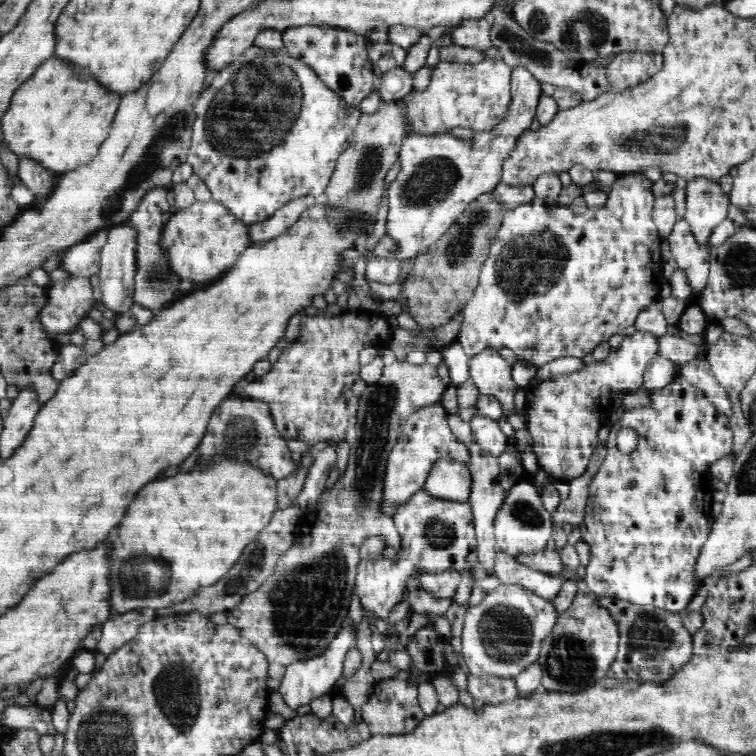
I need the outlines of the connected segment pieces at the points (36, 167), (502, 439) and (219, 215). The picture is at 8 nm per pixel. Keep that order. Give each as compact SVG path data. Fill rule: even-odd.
M20 158L20 180L32 192L31 206L40 205L51 198L56 186L56 178L56 175L42 168L38 162Z
M475 414L469 421L474 442L480 445L487 454L499 457L505 452L507 437L502 433L498 422L485 414Z
M214 200L200 202L173 211L160 232L158 245L166 255L168 271L180 281L191 280L195 286L206 286L206 282L216 282L231 269L244 249L252 242L246 235L247 225L230 214L226 207Z

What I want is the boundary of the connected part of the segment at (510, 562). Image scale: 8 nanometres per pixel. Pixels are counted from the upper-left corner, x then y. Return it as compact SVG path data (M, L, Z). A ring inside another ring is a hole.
M500 548L495 554L495 567L492 572L502 584L521 586L548 600L553 600L557 595L562 586L561 578L532 570L527 564L508 555Z

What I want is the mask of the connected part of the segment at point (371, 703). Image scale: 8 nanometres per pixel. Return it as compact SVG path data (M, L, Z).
M395 677L381 680L375 684L368 700L362 704L361 720L366 722L372 736L395 737L412 734L425 717L418 705L417 696L417 686L412 686L408 680L400 680Z

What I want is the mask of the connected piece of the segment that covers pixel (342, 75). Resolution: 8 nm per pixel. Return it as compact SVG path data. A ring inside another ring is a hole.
M306 24L288 28L281 33L283 46L292 56L310 65L332 90L348 104L359 105L370 93L377 90L377 78L368 57L368 39L349 29L328 24Z

